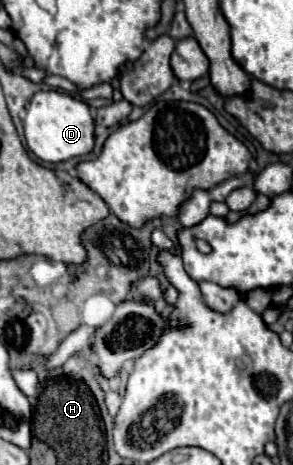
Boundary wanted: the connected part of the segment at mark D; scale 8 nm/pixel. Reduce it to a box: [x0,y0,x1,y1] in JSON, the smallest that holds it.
[24,89,94,163]

